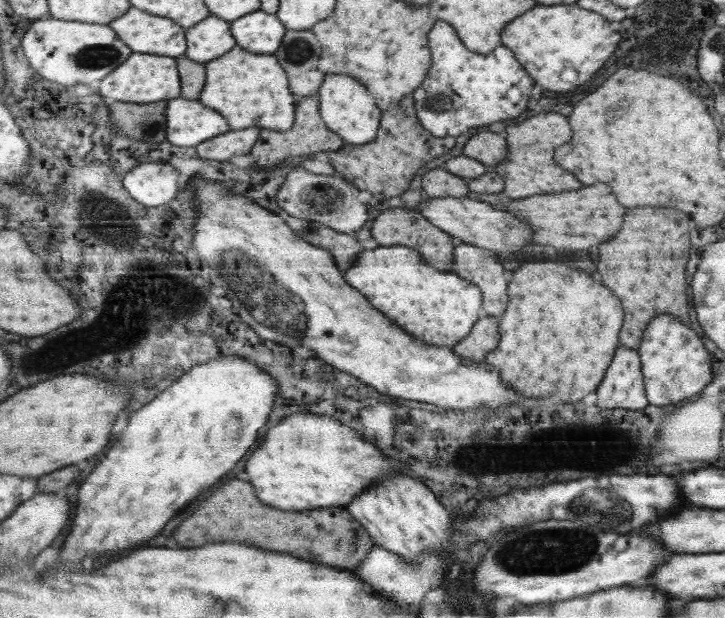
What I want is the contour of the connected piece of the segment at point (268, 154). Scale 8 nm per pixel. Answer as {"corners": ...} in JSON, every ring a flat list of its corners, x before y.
{"corners":[[314,96,312,98,302,98,299,106,296,107,296,122,292,132,272,132,272,130,264,130,264,136,260,136,260,142,256,142,255,146,249,152,254,160,255,166,268,166,268,168,276,168,288,158,297,158,299,156,313,157,318,152,338,151,346,141,343,137,338,136,327,125,319,115,319,99]]}

